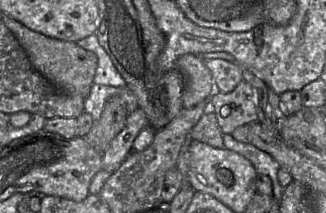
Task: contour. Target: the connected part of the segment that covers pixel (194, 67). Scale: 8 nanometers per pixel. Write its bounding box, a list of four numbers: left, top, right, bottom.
[176,54,215,108]

